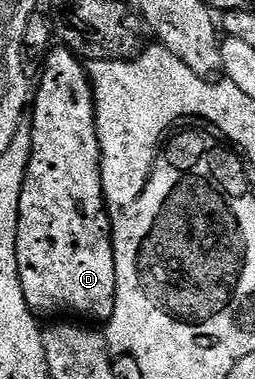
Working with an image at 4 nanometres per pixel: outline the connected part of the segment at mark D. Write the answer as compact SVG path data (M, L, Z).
M67 48L53 49L51 53L43 59L42 75L39 77L38 83L40 87L35 87L34 101L31 103L33 110L33 146L32 155L30 156L28 170L25 172L24 185L21 188L21 210L20 219L18 220L18 238L17 238L17 262L18 276L22 280L22 296L26 296L26 304L29 310L37 316L43 314L77 314L77 319L88 320L84 318L93 318L94 321L100 322L96 324L107 323L108 317L114 312L114 300L116 299L116 269L114 268L114 248L112 247L112 221L108 219L108 206L104 202L104 185L102 184L102 172L100 171L100 141L98 140L98 132L96 131L96 99L92 96L92 79L89 71L86 69L85 63L77 58L71 50Z

